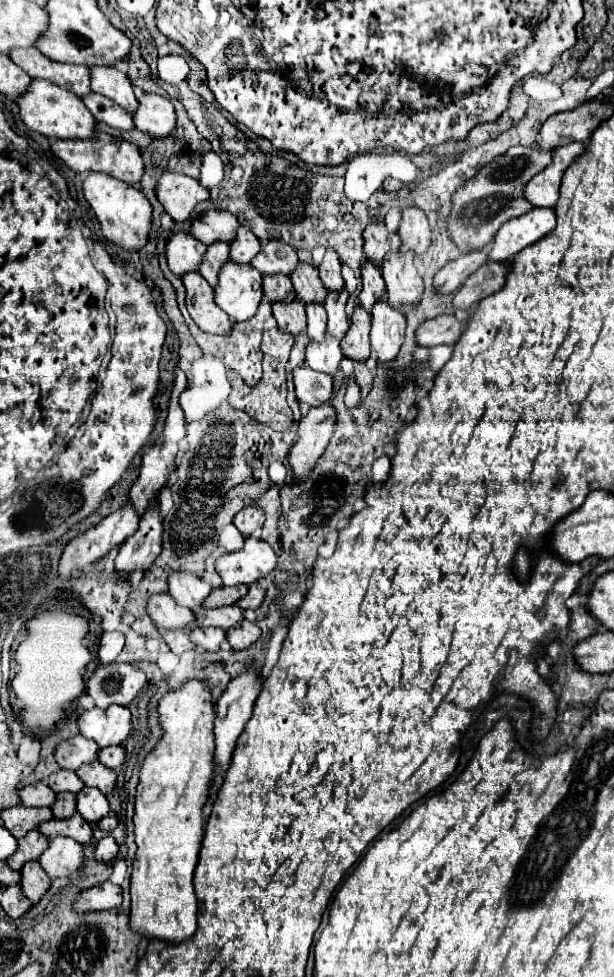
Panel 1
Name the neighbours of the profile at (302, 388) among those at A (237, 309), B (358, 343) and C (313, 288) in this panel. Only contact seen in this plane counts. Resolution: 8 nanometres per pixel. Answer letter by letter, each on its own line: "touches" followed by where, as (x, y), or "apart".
A: apart
B: apart
C: apart

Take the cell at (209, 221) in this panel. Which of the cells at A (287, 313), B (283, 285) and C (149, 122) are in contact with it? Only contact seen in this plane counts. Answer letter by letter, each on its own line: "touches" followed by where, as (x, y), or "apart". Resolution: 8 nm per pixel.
A: apart
B: apart
C: apart

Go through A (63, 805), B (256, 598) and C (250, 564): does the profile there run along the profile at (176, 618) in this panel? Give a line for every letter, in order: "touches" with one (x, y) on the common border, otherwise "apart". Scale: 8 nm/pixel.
A: apart
B: apart
C: apart

